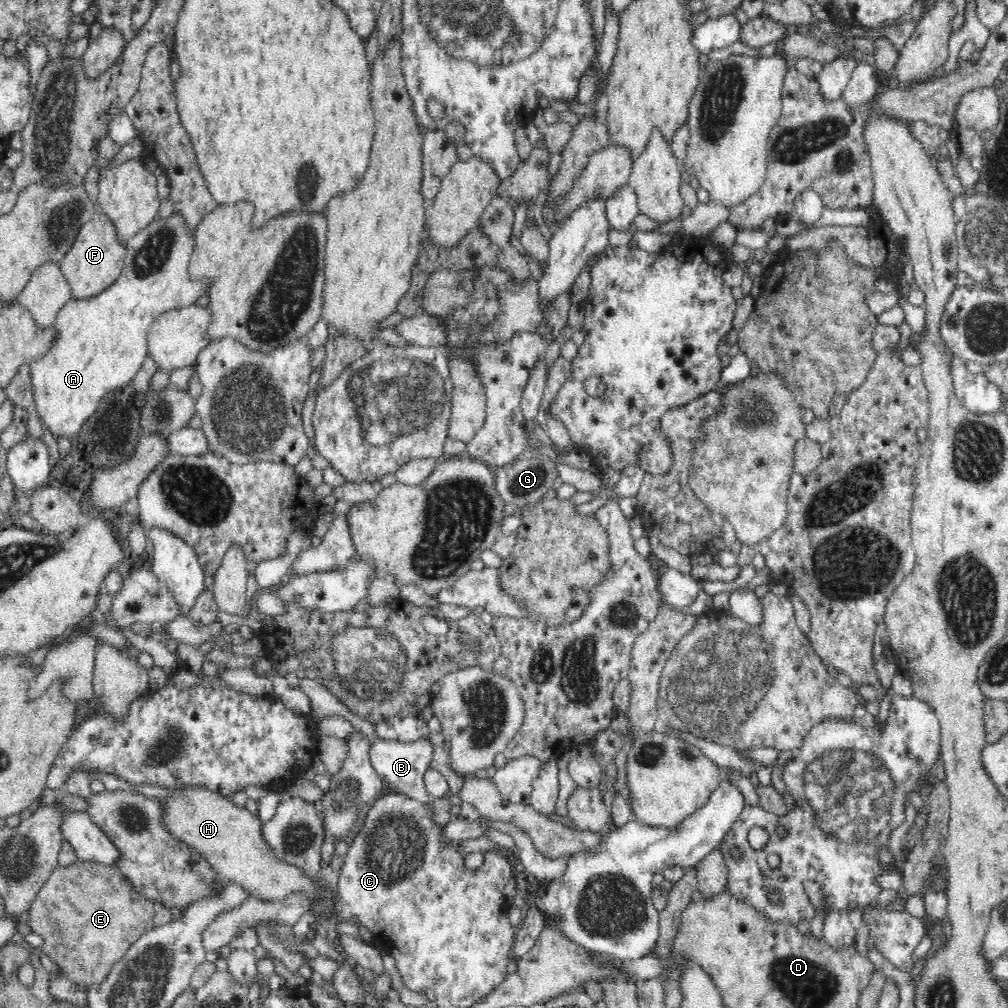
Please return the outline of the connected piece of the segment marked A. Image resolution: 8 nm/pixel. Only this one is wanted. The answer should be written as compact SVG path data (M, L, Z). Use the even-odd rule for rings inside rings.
M174 210L164 218L154 217L152 222L128 237L123 269L110 286L104 287L98 294L68 299L64 303L56 318L55 326L60 334L54 346L30 364L40 424L50 430L55 439L74 438L106 392L114 388L130 388L136 371L148 353L148 328L160 313L194 304L206 290L211 290L212 279L193 279L188 272L189 259L194 250L194 234L182 211Z

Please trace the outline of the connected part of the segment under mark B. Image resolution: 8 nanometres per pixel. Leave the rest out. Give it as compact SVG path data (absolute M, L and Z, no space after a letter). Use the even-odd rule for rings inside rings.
M377 738L371 741L371 745L368 747L368 762L376 771L378 778L385 784L386 791L398 792L412 800L424 802L428 810L432 809L435 798L428 794L423 781L423 774L429 768L432 758L433 748L428 738L422 738L418 742L400 742Z

